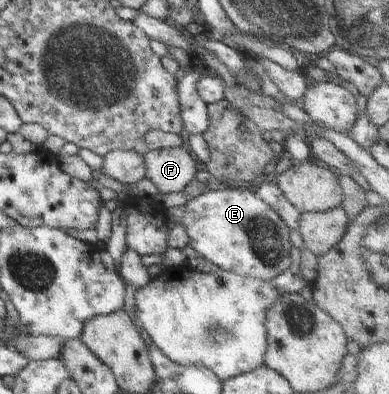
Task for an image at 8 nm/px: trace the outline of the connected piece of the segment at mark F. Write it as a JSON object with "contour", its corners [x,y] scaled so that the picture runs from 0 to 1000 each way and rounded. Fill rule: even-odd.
{"contour":[[[481,371],[416,381],[380,381],[365,393],[375,424],[375,454],[406,480],[406,490],[468,487],[519,426]]]}

